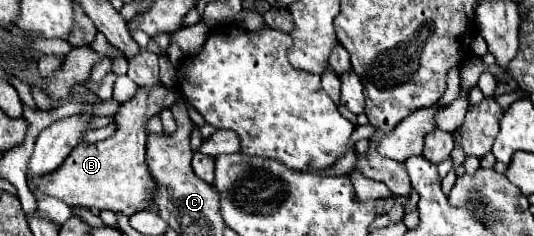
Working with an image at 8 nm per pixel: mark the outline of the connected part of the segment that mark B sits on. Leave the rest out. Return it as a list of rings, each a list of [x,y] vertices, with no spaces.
[[[142,87],[134,99],[122,103],[114,115],[116,133],[98,143],[80,143],[70,157],[52,173],[40,175],[32,181],[42,195],[56,197],[70,207],[110,209],[124,215],[132,215],[150,205],[150,193],[154,181],[146,169],[146,121],[170,107],[176,101],[176,93],[166,87]]]

